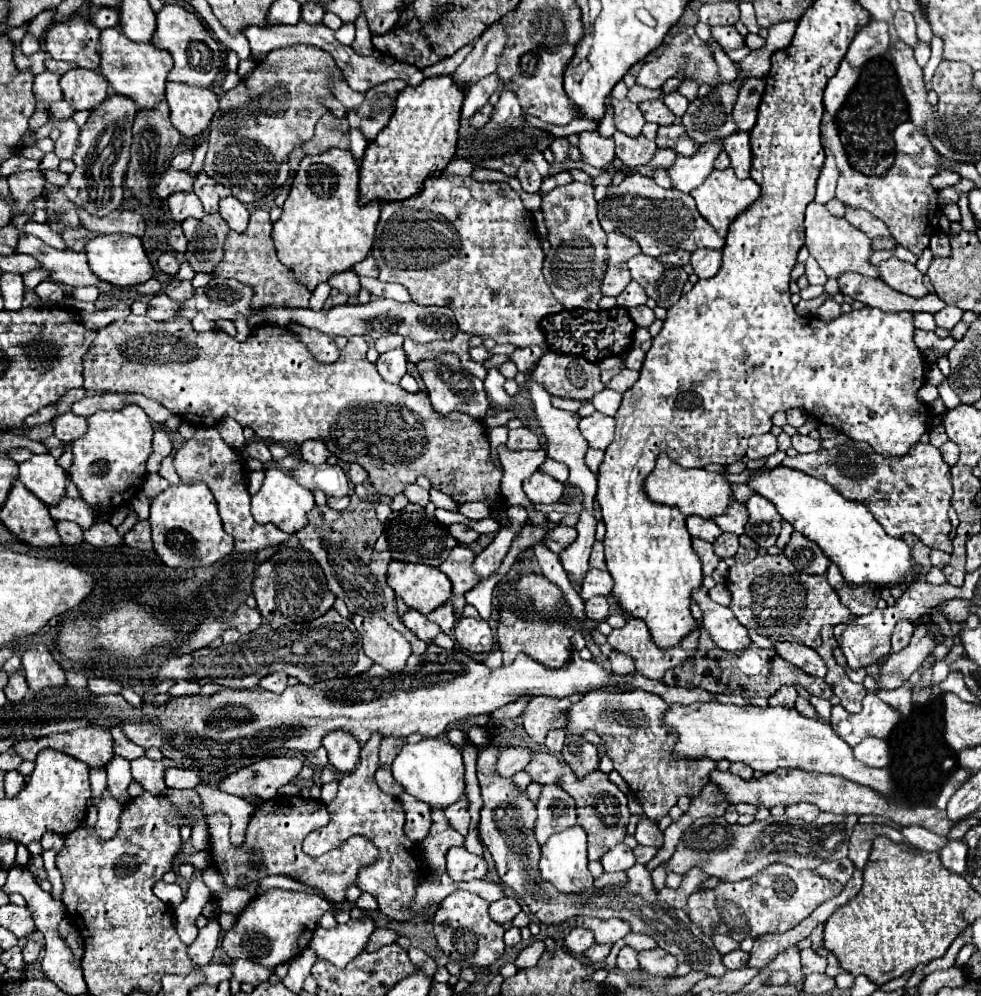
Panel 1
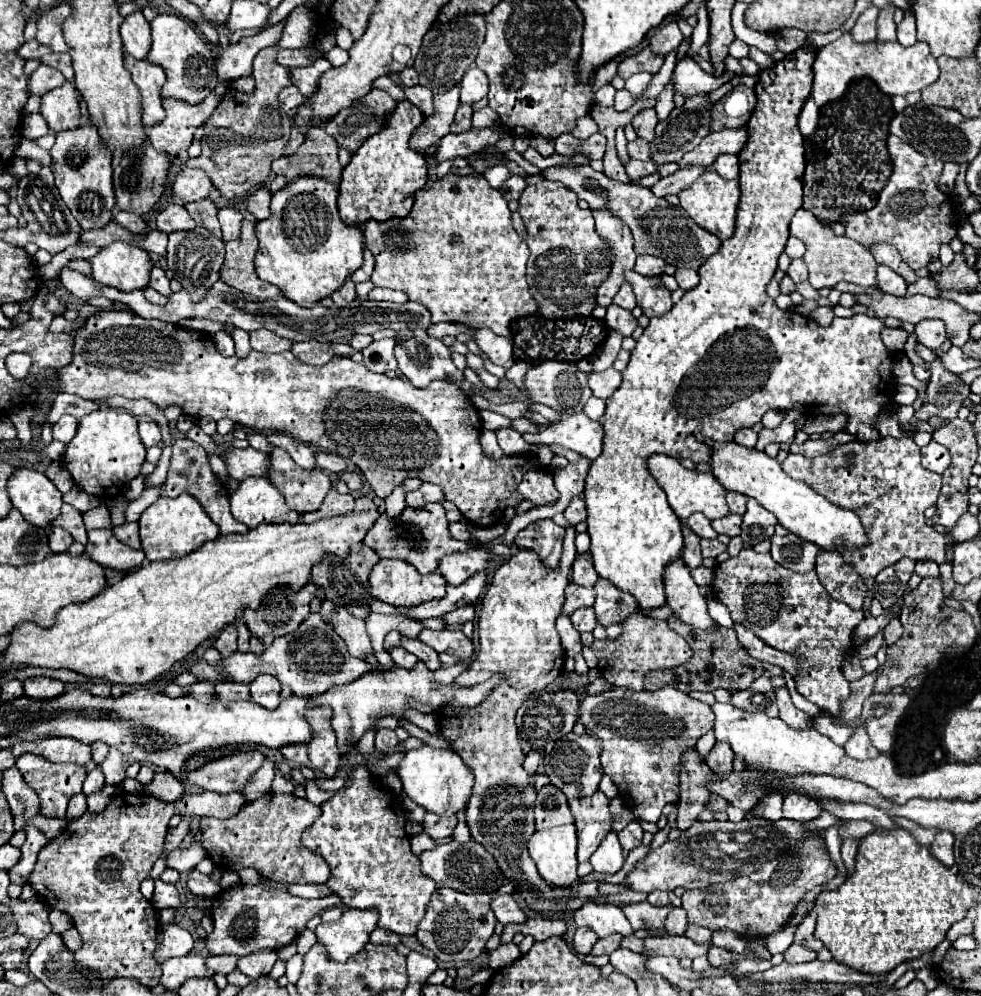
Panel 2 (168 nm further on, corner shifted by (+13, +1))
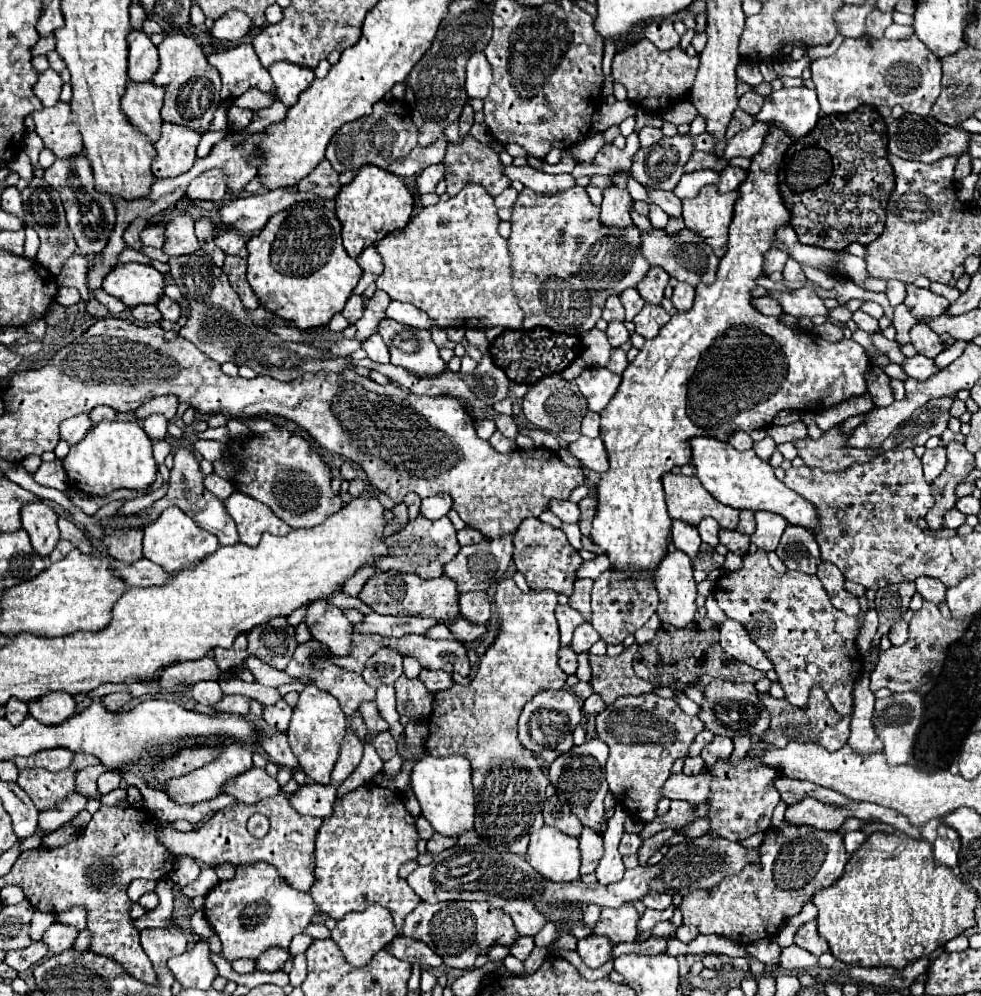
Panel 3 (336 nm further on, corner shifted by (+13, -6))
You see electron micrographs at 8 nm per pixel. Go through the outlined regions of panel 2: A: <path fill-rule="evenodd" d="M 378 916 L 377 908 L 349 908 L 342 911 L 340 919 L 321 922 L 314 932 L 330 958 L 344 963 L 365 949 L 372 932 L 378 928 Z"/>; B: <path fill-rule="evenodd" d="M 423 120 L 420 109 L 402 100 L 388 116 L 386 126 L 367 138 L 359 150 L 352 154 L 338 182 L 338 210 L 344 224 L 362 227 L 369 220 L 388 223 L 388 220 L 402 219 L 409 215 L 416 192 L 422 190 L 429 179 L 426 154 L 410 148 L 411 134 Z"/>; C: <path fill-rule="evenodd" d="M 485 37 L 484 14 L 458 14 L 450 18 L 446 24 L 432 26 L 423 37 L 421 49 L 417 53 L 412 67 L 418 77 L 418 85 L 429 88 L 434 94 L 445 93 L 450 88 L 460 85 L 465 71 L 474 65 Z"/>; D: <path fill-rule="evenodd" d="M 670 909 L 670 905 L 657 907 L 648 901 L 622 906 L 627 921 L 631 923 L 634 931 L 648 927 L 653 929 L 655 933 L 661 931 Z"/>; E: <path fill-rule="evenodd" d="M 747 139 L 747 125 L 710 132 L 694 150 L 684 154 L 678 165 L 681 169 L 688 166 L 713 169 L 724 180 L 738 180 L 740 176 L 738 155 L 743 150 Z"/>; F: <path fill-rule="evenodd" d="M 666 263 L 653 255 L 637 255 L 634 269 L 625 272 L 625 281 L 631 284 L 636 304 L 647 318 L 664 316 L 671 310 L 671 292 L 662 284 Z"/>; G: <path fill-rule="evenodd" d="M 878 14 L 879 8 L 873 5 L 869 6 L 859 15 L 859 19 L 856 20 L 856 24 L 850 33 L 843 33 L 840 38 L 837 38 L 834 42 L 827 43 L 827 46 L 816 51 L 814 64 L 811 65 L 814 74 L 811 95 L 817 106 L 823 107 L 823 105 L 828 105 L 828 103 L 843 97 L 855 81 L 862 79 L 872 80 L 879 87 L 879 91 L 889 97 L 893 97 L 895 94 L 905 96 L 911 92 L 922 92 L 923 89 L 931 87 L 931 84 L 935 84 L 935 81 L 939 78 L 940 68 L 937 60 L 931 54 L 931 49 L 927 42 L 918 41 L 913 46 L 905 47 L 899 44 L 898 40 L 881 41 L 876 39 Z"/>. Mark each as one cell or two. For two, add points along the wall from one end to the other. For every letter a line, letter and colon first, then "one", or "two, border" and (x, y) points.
A: one
B: one
C: one
D: one
E: two, border (737, 155), (733, 153), (721, 154), (710, 165), (710, 168)
F: two, border (633, 271), (649, 277), (654, 275), (660, 277)
G: two, border (850, 32), (856, 41), (866, 42), (876, 39)

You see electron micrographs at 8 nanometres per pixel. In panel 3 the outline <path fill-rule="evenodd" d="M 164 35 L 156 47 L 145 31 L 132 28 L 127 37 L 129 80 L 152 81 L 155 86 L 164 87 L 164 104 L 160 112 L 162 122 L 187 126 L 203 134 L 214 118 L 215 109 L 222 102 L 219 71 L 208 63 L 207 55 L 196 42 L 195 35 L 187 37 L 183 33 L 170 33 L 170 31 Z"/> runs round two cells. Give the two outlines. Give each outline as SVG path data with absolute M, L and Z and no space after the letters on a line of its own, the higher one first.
M132 28L127 37L128 77L135 82L152 81L159 67L157 47L145 31Z
M170 31L164 35L157 47L159 67L152 77L155 86L164 87L164 104L160 112L162 122L187 126L203 134L214 118L215 109L222 102L219 71L208 63L207 55L196 42L195 35L187 37L183 33L170 33Z

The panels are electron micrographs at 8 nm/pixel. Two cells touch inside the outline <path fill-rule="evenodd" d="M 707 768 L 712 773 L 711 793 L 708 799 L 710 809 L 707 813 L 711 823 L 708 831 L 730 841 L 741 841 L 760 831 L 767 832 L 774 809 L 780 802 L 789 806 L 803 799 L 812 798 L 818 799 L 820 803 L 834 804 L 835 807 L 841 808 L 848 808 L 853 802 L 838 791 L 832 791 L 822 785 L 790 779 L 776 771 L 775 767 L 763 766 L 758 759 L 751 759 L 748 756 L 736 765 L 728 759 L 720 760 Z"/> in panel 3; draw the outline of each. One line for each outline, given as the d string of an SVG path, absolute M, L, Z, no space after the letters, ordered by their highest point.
M746 756L736 765L728 759L720 760L707 768L712 773L711 793L708 799L710 809L707 813L711 820L709 833L723 836L730 841L741 841L760 831L767 832L774 809L781 802L773 783L773 779L780 775L775 767L763 766L758 759Z
M780 774L773 779L773 783L782 803L793 805L806 798L818 799L823 804L834 804L835 807L848 808L852 800L832 791L822 785L811 783L811 781L790 779L786 775Z

